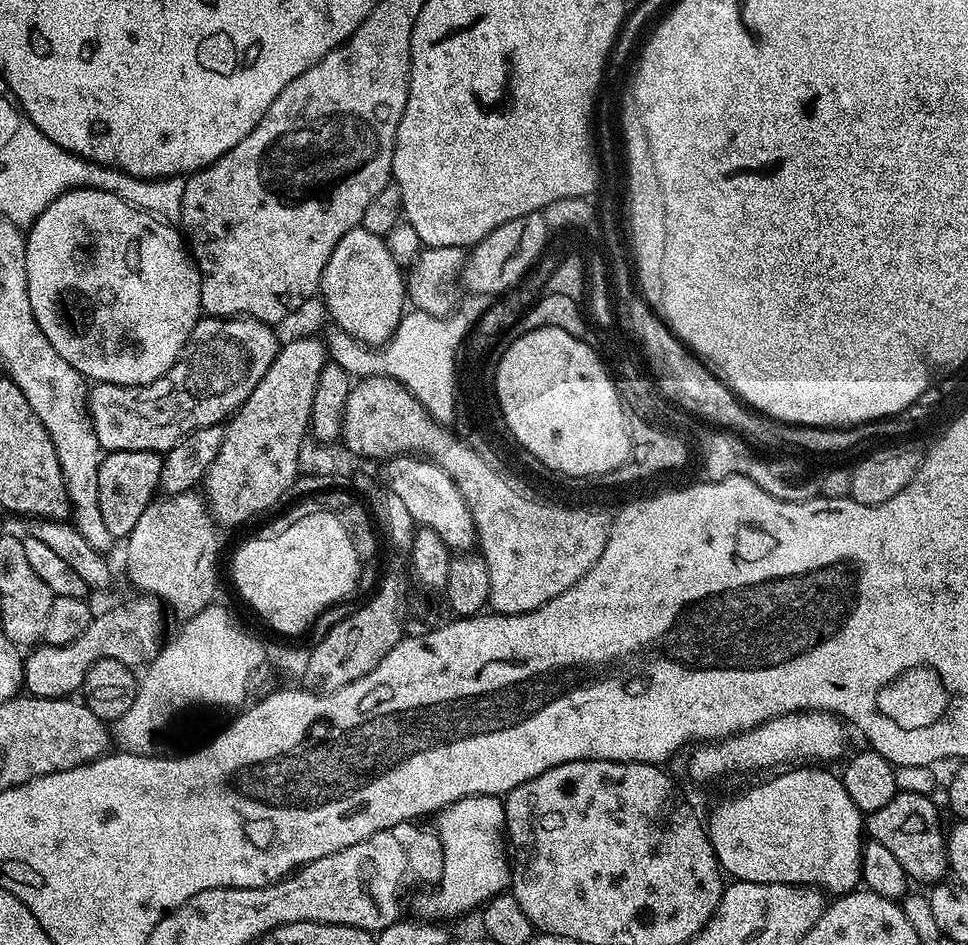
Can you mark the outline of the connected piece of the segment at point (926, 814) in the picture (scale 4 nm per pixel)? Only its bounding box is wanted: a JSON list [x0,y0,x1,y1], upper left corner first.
[866,791,950,886]

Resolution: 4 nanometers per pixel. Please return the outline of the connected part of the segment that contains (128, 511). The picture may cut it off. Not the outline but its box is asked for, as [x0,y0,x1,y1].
[98,450,162,538]

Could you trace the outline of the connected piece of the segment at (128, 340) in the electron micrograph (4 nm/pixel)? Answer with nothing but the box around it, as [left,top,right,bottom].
[26,188,202,384]

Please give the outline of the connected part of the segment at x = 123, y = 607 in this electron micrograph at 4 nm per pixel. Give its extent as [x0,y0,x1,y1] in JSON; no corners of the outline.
[24,594,164,698]

